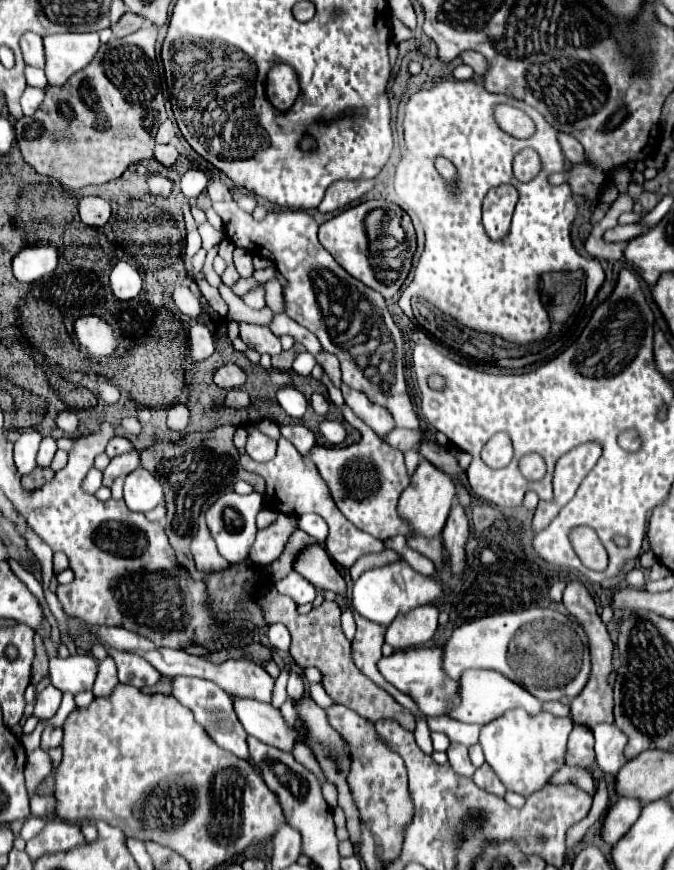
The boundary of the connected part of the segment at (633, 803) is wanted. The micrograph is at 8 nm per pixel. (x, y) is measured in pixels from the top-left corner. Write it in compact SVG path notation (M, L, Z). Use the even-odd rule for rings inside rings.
M620 797L608 811L604 817L604 823L600 827L600 837L608 843L608 845L616 845L620 837L624 837L624 833L636 823L638 815L642 811L642 805L636 799L626 799Z

